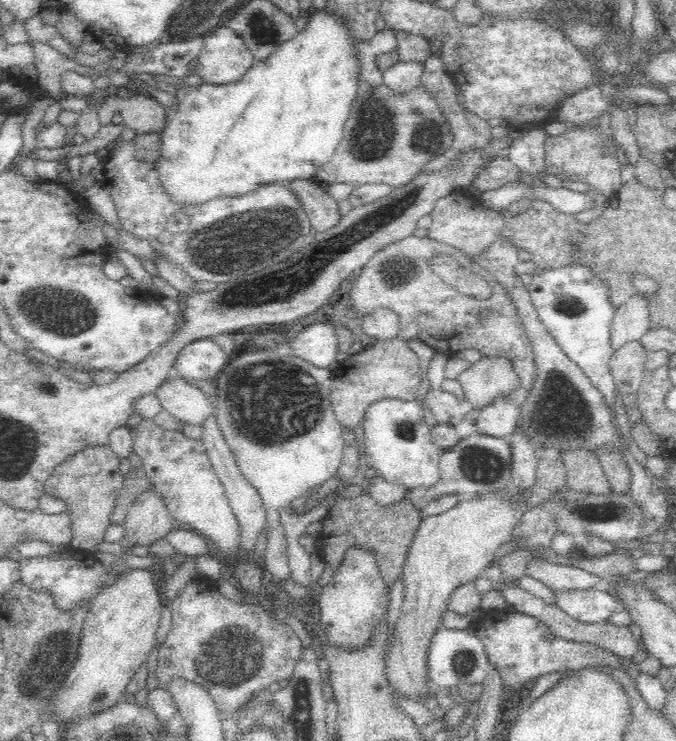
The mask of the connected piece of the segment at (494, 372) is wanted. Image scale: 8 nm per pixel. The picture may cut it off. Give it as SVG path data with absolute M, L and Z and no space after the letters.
M502 354L482 356L458 376L458 382L466 392L464 406L474 410L482 410L494 400L508 400L516 388L522 388L514 360Z

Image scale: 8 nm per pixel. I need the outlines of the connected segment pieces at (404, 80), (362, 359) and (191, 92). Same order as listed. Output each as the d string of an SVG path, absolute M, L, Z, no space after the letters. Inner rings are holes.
M426 60L424 62L398 62L384 70L384 86L390 86L392 92L396 94L408 94L416 86L422 84L422 76L426 70Z
M376 340L360 354L348 354L340 358L340 366L332 372L332 386L330 386L330 400L336 412L336 418L342 426L350 426L356 430L362 424L366 408L380 400L380 398L402 398L416 402L420 380L420 360L418 356L404 344L404 340Z
M318 10L312 14L308 28L296 38L276 48L264 62L256 62L244 78L228 86L184 86L176 90L176 104L166 108L166 126L160 134L160 160L156 170L162 188L174 204L206 204L220 196L254 194L262 186L290 184L310 180L328 166L342 140L342 128L350 118L352 102L358 94L358 64L352 54L352 36L330 16Z

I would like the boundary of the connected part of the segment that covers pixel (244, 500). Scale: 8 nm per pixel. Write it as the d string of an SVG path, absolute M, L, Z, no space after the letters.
M210 414L210 416L206 416L202 422L200 422L200 430L202 430L202 434L200 434L200 442L202 442L202 446L206 448L206 456L208 456L208 460L210 460L210 464L212 464L212 470L216 472L216 476L218 476L218 480L222 482L222 486L224 486L224 492L226 492L226 498L228 498L228 502L230 502L230 506L232 506L232 514L234 514L234 518L236 518L236 522L238 522L238 526L240 526L240 550L250 550L250 552L254 552L254 544L256 544L256 538L258 538L258 534L266 528L266 520L268 520L268 510L266 510L266 506L264 506L264 500L260 498L260 494L256 492L256 488L244 478L244 474L242 474L242 470L240 470L240 466L238 466L238 462L236 462L236 458L234 458L234 454L232 454L232 450L230 450L230 446L228 446L228 442L226 442L226 436L224 436L224 430L220 430L220 424L218 424L218 418L216 418L216 414Z

